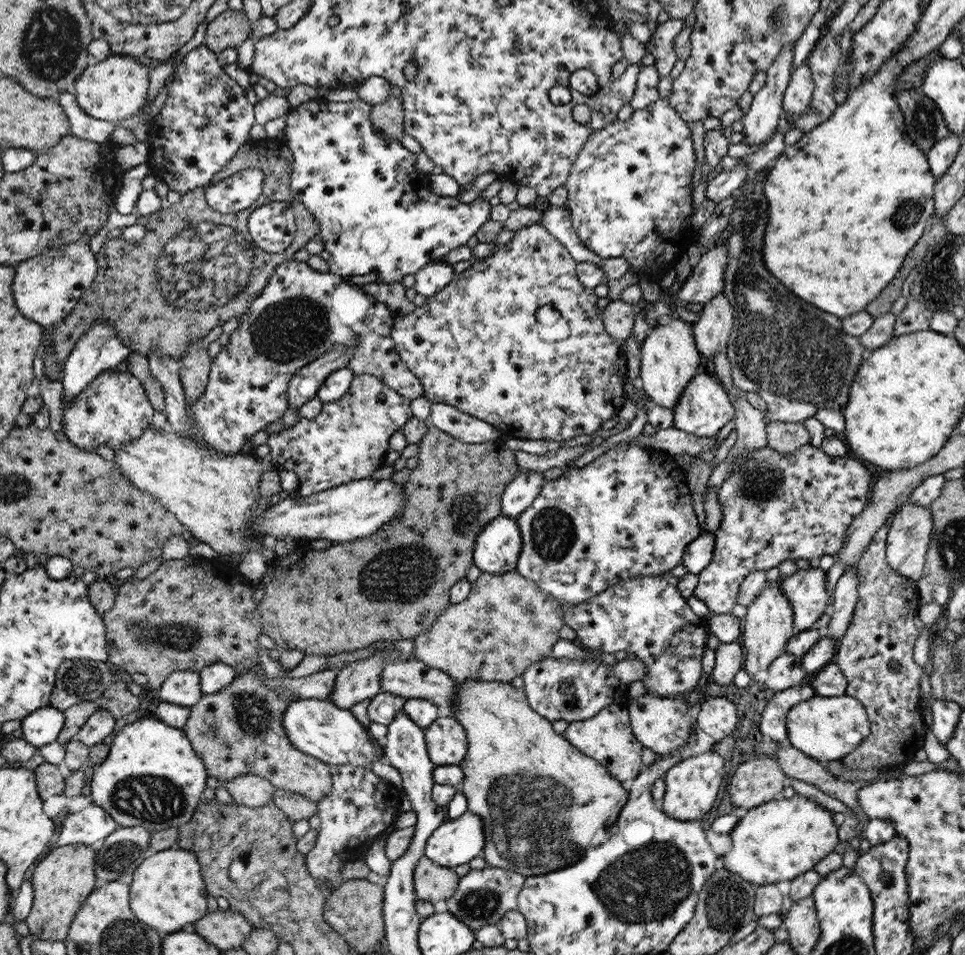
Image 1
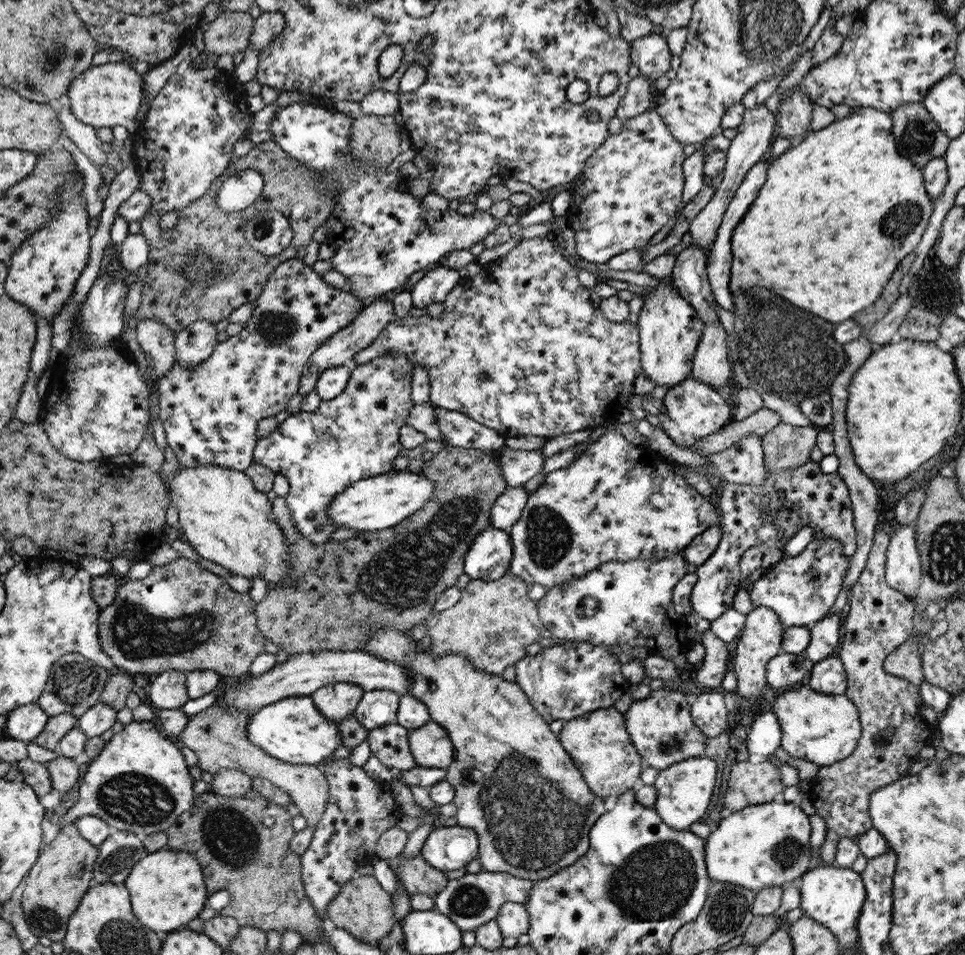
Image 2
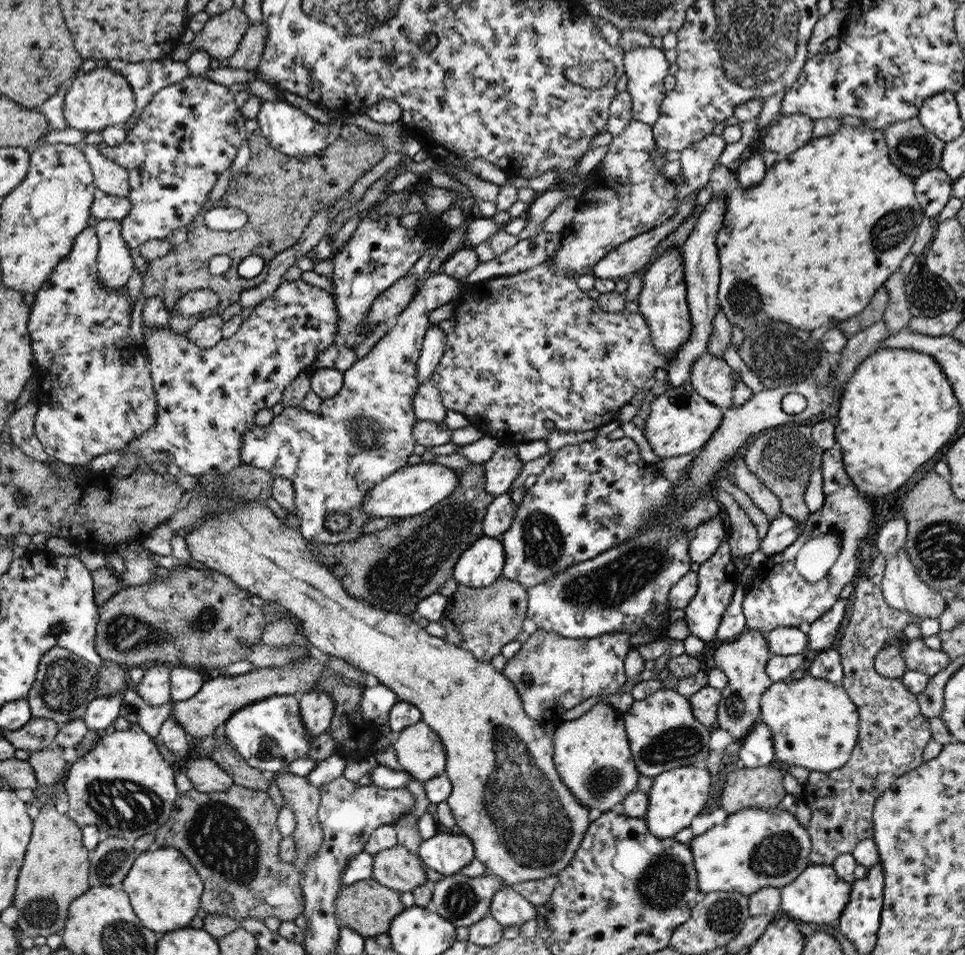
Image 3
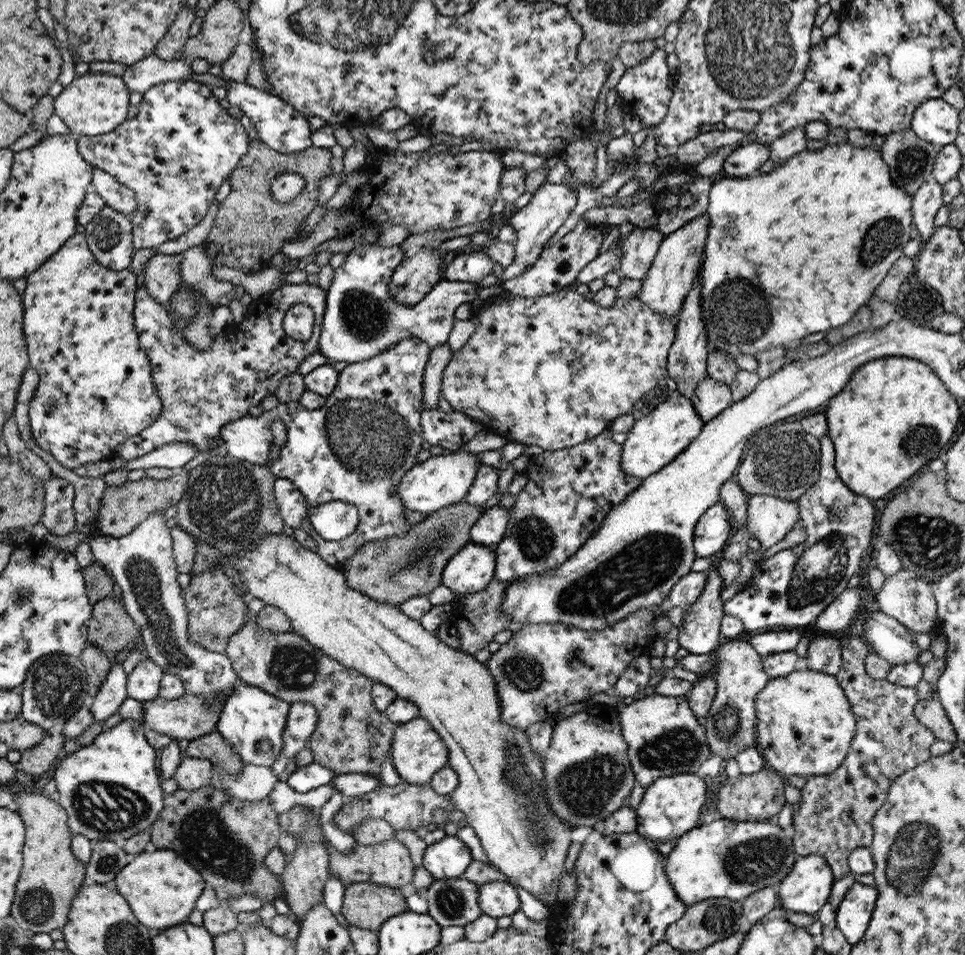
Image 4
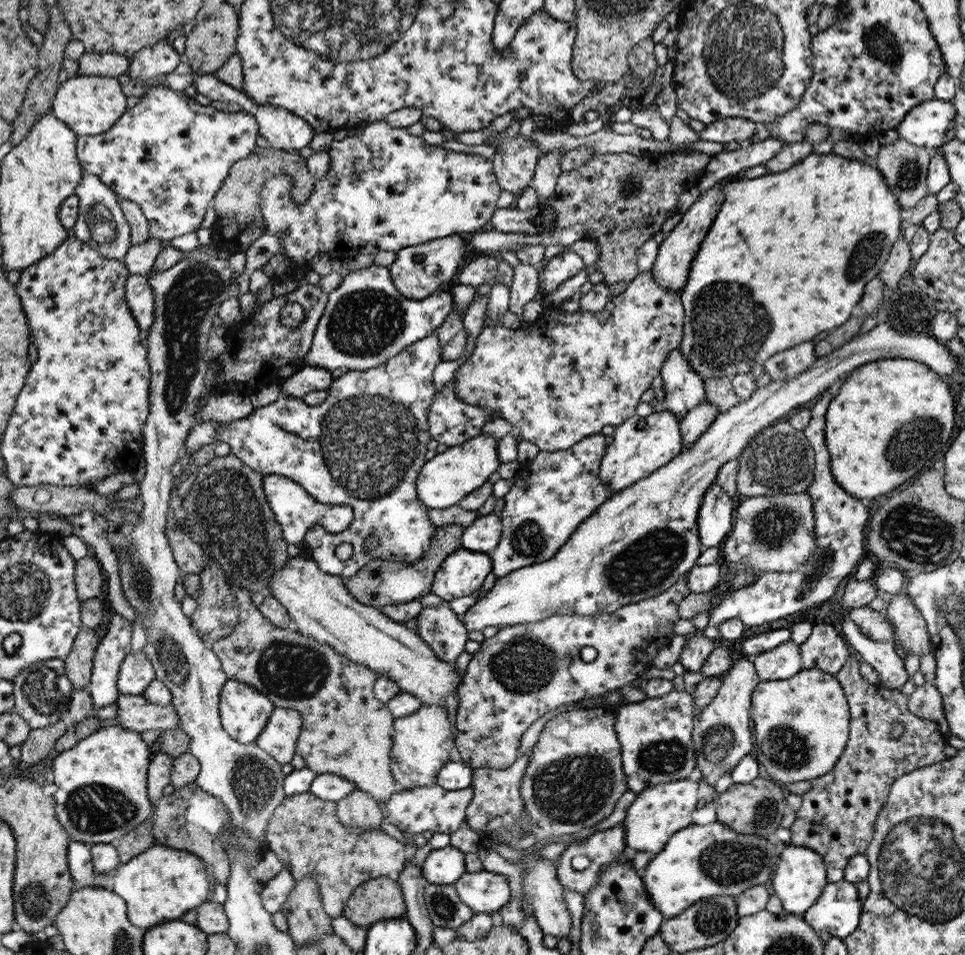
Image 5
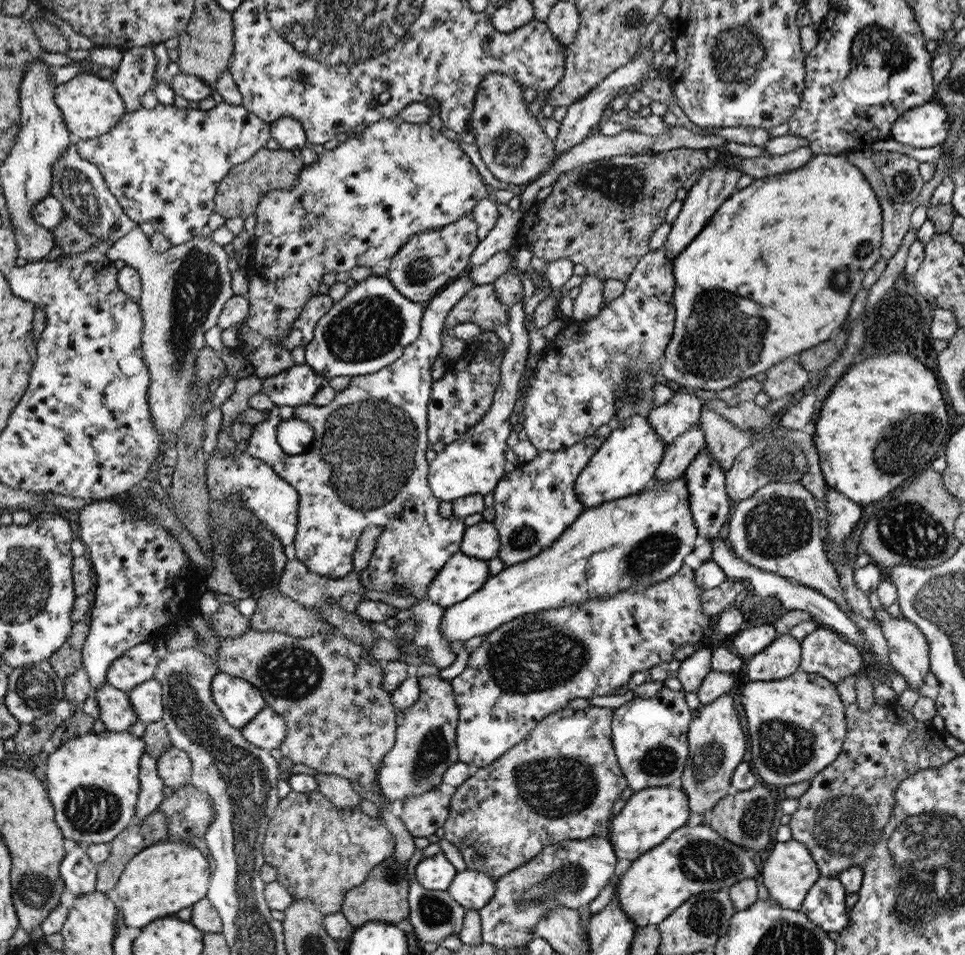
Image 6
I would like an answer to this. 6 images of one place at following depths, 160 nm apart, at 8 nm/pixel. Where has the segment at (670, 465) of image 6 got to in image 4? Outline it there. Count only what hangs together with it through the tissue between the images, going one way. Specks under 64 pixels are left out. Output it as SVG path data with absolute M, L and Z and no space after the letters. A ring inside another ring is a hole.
M708 374L700 381L690 399L694 410L706 423L733 403L729 385L714 381Z

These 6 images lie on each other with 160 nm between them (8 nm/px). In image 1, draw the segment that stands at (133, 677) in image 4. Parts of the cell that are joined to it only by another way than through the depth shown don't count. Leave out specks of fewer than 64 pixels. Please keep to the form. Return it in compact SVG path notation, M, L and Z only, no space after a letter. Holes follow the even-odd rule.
M178 671L169 674L156 694L161 702L191 707L202 698L203 692L200 690L200 683L199 672Z

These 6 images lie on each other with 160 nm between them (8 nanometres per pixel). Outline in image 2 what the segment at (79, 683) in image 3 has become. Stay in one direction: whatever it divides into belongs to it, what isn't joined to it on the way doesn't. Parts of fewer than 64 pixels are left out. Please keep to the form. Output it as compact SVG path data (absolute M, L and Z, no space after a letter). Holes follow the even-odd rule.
M65 654L64 657L58 658L56 664L52 666L44 693L41 694L37 703L50 717L67 712L79 718L100 700L110 676L112 676L110 670L106 670L104 666L98 666L97 662L91 662L81 654Z

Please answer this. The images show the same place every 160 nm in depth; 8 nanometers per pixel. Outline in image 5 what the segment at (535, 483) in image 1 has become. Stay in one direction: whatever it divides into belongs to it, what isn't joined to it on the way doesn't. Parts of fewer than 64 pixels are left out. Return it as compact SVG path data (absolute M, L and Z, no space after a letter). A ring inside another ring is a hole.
M491 513L477 517L465 528L461 548L490 554L499 545L501 532L502 521L499 516Z

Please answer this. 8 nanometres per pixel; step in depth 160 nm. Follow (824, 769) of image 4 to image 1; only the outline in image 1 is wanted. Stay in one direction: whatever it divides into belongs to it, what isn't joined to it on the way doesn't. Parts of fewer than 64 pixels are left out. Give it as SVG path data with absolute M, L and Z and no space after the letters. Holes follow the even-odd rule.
M816 696L800 701L788 712L785 719L789 743L806 756L823 761L841 760L850 754L870 734L870 721L865 706L850 696Z

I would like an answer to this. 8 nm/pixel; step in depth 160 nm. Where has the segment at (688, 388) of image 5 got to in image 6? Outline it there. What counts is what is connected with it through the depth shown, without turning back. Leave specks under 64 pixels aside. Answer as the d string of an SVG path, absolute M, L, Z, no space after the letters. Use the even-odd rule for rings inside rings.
M675 391L674 397L668 403L656 406L646 417L656 427L666 447L670 447L674 439L678 439L680 435L699 424L703 404L704 401L690 391Z

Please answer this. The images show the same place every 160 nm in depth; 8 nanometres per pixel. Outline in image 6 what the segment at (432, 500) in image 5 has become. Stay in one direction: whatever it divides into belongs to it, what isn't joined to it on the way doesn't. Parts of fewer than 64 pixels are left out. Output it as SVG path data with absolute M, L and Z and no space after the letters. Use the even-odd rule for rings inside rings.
M522 301L508 307L508 328L512 333L512 344L505 350L501 363L501 381L497 386L496 396L489 412L483 420L474 425L464 437L455 441L430 462L429 485L433 494L446 502L453 502L457 498L469 497L470 495L486 495L493 492L505 476L509 468L506 460L506 448L508 448L508 437L511 429L510 414L514 411L517 396L519 394L521 378L525 374L527 356L530 350L530 338L525 325L526 314L524 313Z

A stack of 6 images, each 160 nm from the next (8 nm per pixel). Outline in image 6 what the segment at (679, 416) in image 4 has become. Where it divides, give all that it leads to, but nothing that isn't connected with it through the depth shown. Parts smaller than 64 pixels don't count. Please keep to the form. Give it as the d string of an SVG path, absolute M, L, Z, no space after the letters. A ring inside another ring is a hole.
M638 415L615 420L610 438L606 439L586 469L578 476L576 491L585 508L596 508L605 502L616 501L641 491L649 480L655 478L657 466L668 447L658 435L656 427L646 416Z

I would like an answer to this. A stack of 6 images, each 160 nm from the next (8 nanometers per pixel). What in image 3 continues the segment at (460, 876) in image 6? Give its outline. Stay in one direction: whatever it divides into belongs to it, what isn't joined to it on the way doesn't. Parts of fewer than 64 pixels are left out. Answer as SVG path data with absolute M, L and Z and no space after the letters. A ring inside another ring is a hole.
M504 885L492 897L489 906L490 916L504 929L509 926L519 926L536 919L537 906L528 902L519 892L510 885Z

